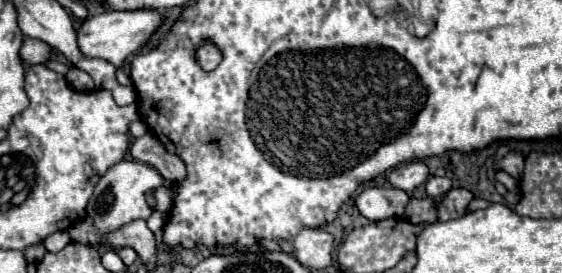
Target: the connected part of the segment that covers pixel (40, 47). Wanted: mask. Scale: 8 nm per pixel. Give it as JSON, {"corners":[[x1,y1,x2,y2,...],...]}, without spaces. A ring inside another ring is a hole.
{"corners":[[24,38,22,42,22,48,20,48,20,58,26,66,32,66,32,64,44,64,52,58,52,46,48,46,46,42,40,42,40,40,34,40,34,38]]}

